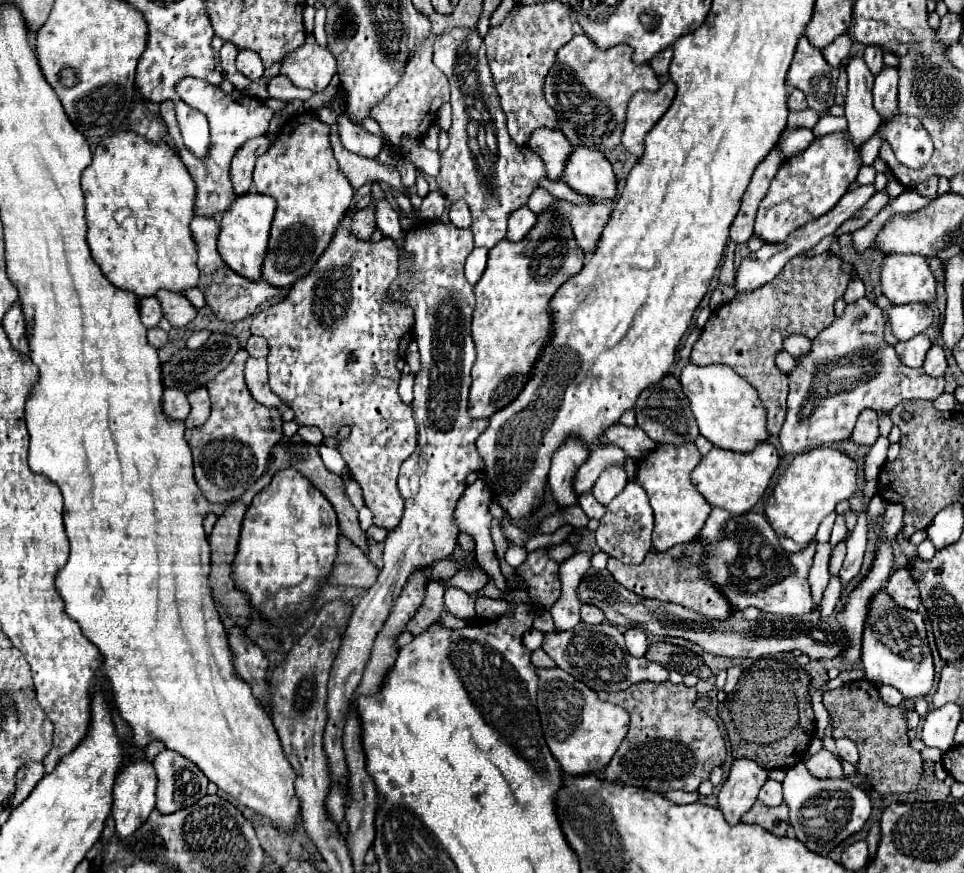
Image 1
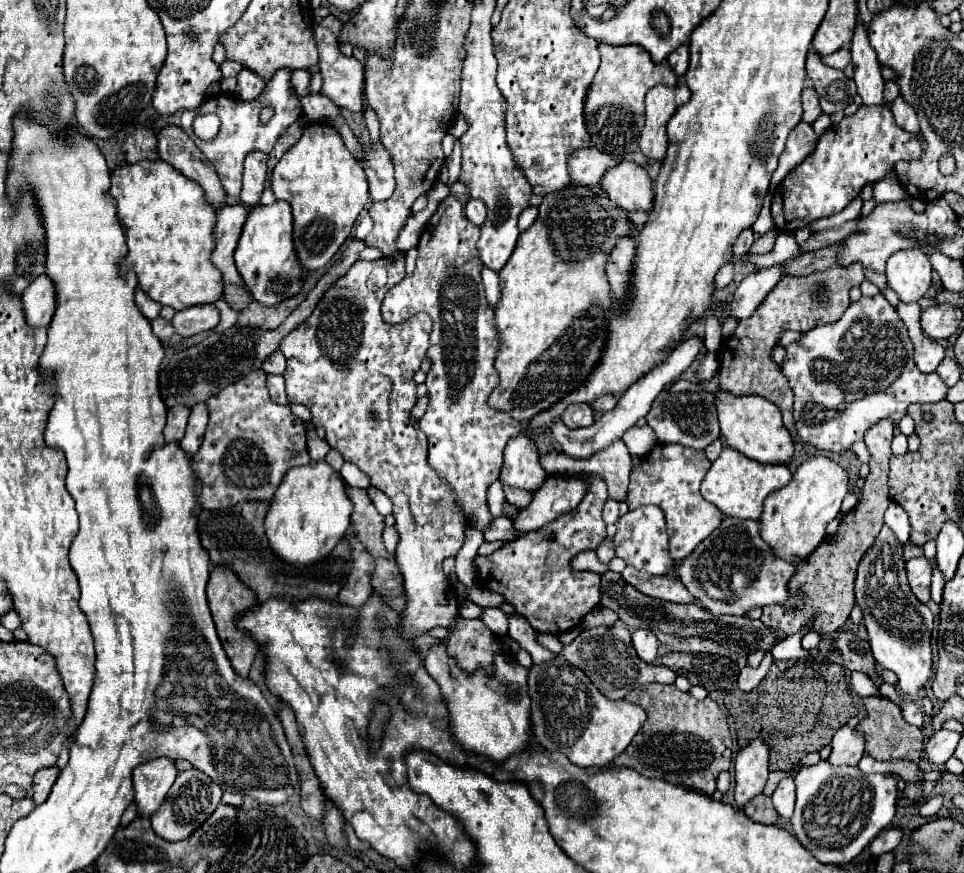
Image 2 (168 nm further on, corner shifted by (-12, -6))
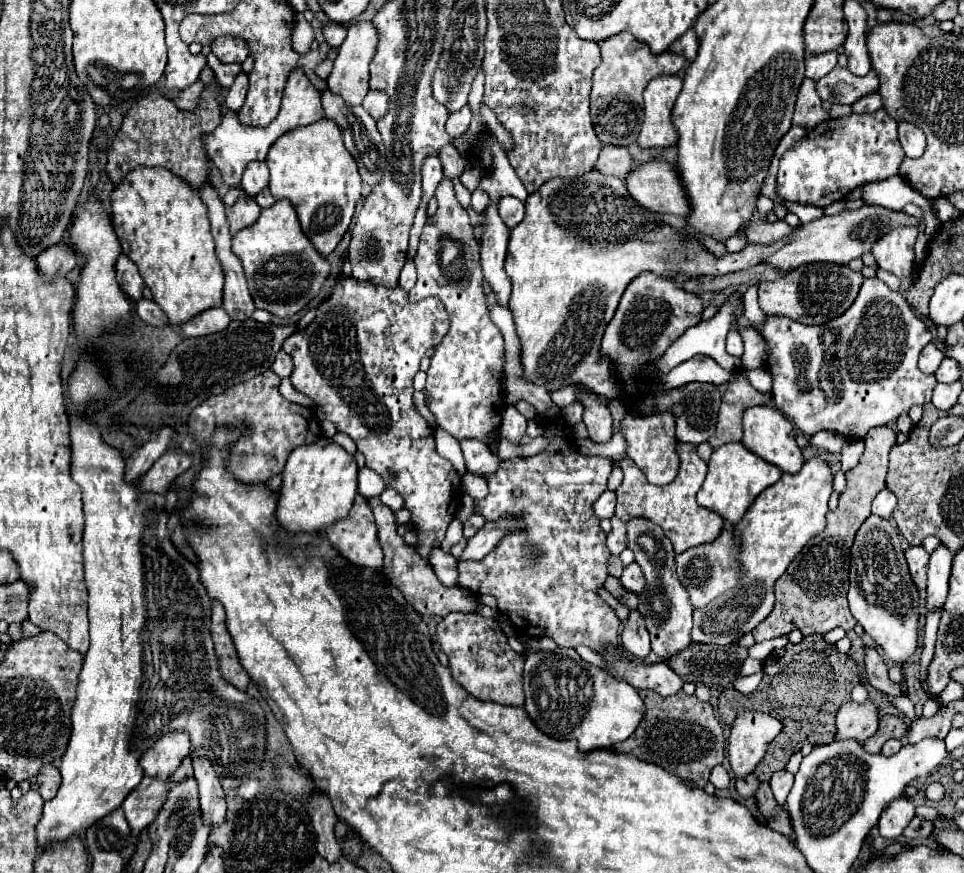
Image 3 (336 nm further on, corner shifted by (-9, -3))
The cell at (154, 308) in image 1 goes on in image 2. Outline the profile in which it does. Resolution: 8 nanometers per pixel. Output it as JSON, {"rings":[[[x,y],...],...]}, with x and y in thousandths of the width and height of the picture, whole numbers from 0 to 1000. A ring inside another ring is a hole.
{"rings":[[[141,333],[141,349],[143,349],[143,354],[147,356],[147,361],[151,363],[151,365],[156,365],[156,368],[160,368],[162,363],[166,363],[166,356],[168,356],[168,349],[166,347],[162,347],[160,342],[156,342],[149,333]]]}

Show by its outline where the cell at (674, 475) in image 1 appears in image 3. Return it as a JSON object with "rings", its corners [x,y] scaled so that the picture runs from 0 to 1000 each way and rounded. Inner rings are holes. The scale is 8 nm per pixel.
{"rings":[[[704,509],[704,525],[706,525],[706,536],[702,548],[692,554],[692,557],[677,557],[669,550],[669,543],[661,536],[661,532],[657,532],[657,527],[646,525],[642,529],[642,536],[646,538],[646,552],[640,559],[640,584],[638,591],[646,598],[652,598],[655,593],[671,593],[679,600],[684,600],[690,609],[690,614],[696,619],[700,635],[706,635],[715,628],[740,621],[746,616],[752,598],[748,596],[748,591],[744,591],[742,586],[735,586],[731,582],[727,582],[721,575],[721,566],[725,564],[731,543],[733,543],[733,532],[723,522],[721,511],[717,509]]]}

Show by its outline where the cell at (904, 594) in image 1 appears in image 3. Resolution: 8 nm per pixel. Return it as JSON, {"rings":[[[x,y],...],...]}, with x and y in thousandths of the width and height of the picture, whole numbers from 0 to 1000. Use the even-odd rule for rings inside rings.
{"rings":[[[943,625],[939,630],[939,639],[941,639],[943,655],[945,655],[945,662],[947,662],[949,671],[953,676],[960,676],[960,669],[962,669],[962,646],[964,646],[962,630],[957,625]]]}

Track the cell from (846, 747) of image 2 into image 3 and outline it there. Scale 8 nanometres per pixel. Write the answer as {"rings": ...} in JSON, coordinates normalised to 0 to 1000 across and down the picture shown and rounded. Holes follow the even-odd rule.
{"rings":[[[906,802],[897,806],[877,804],[868,816],[868,845],[887,845],[891,850],[899,848],[910,838],[912,818]]]}

